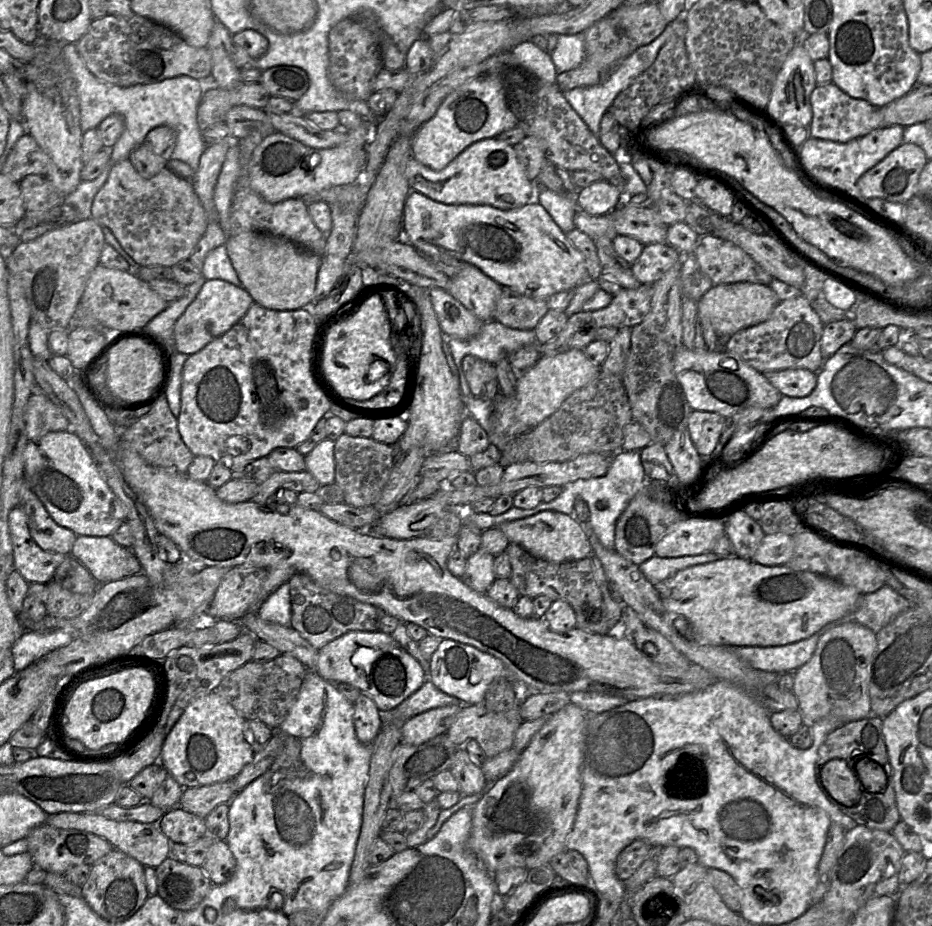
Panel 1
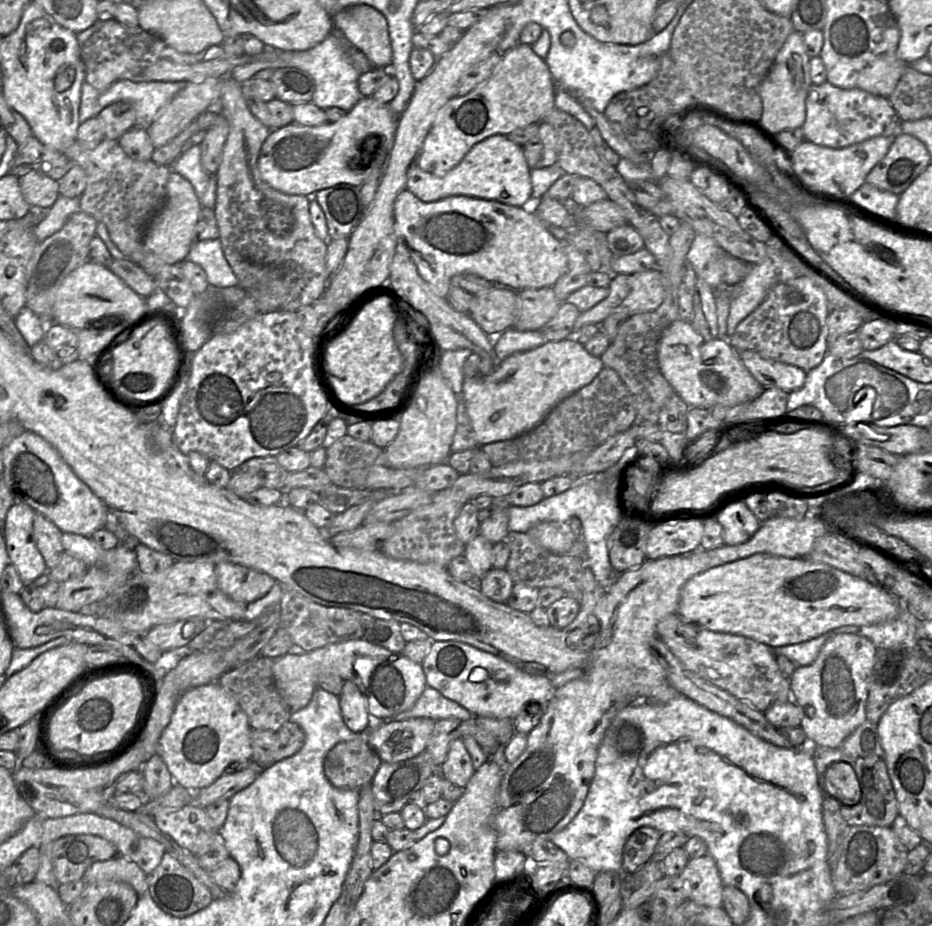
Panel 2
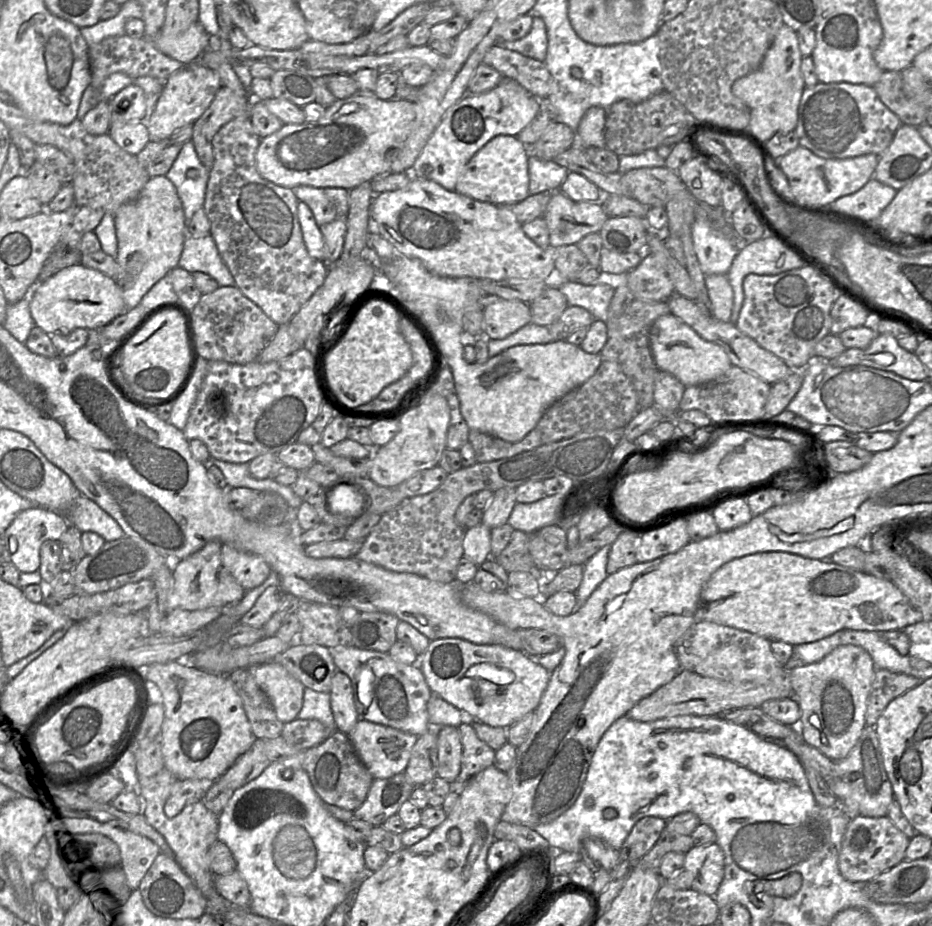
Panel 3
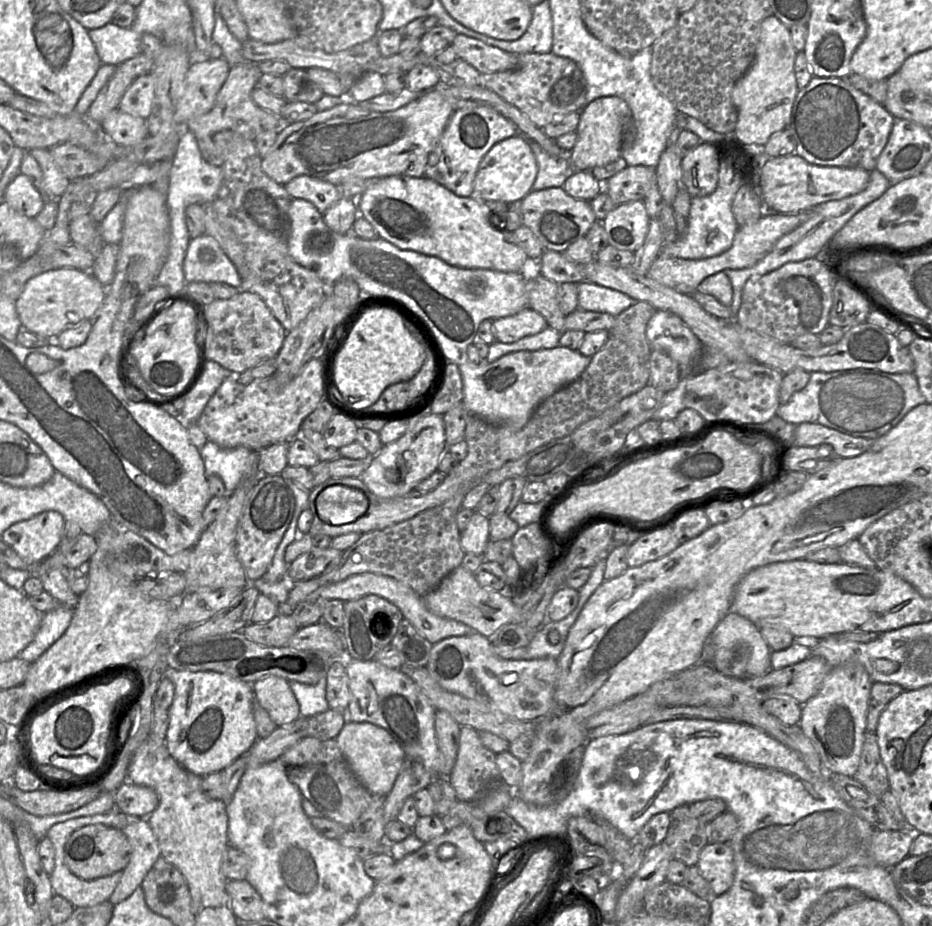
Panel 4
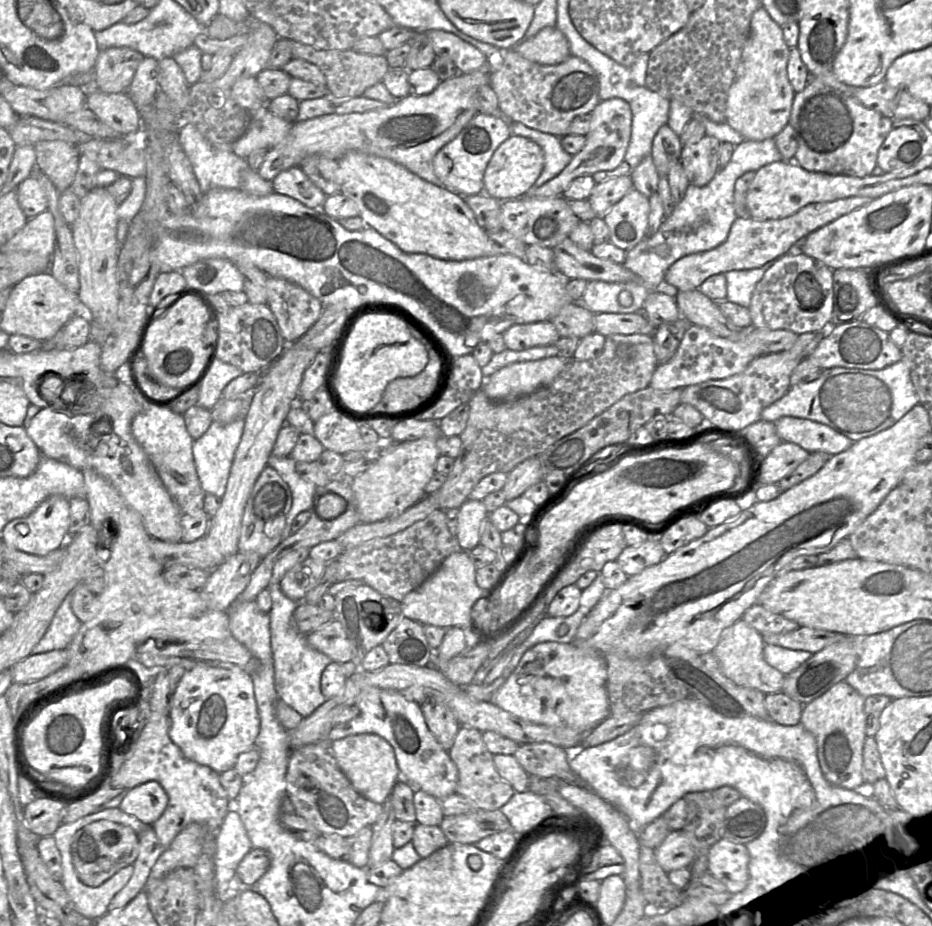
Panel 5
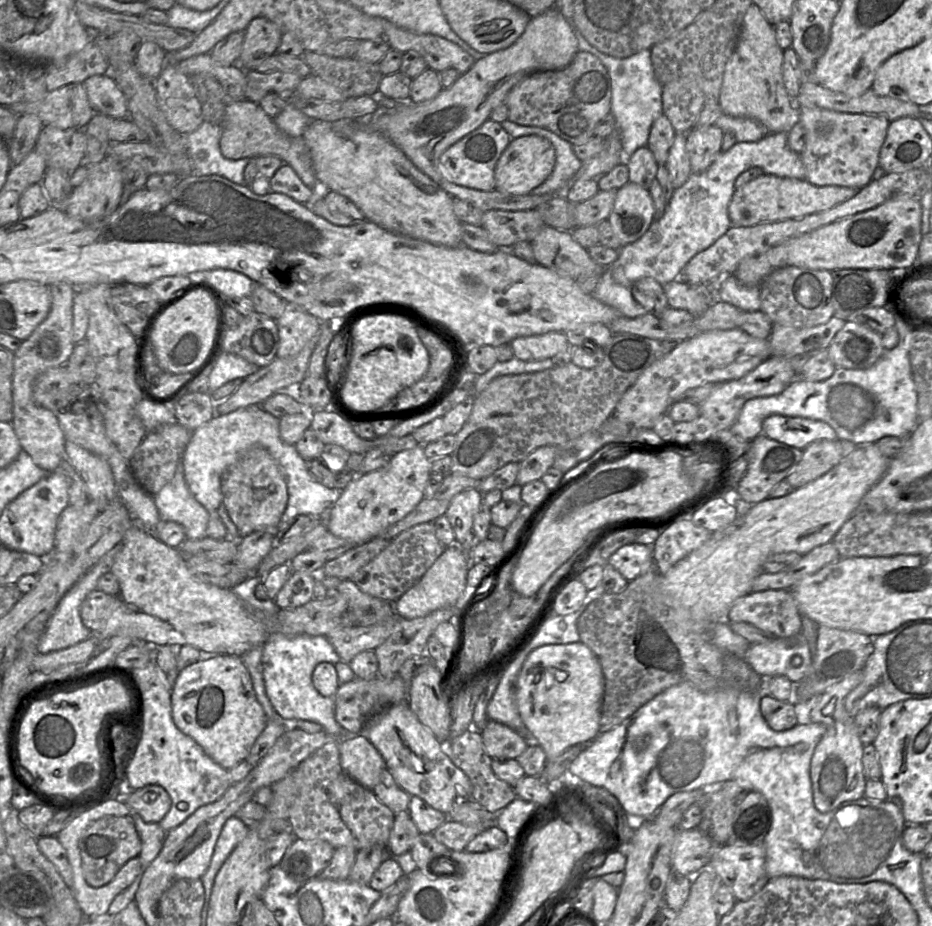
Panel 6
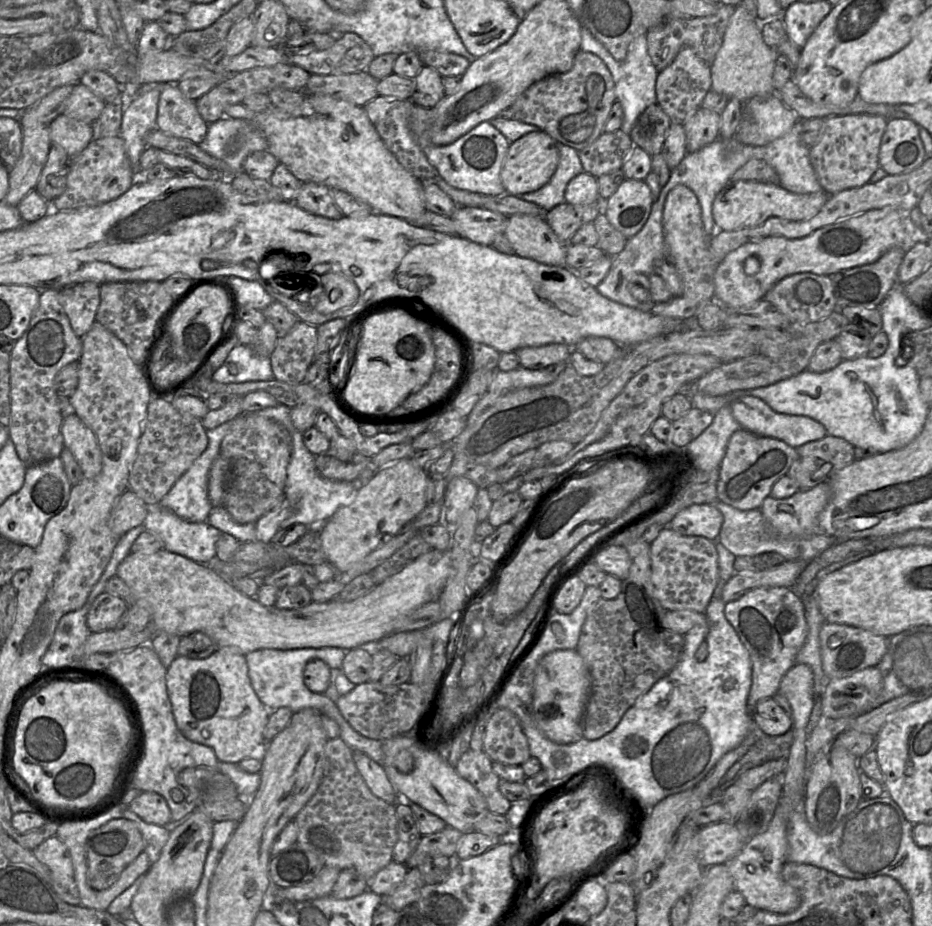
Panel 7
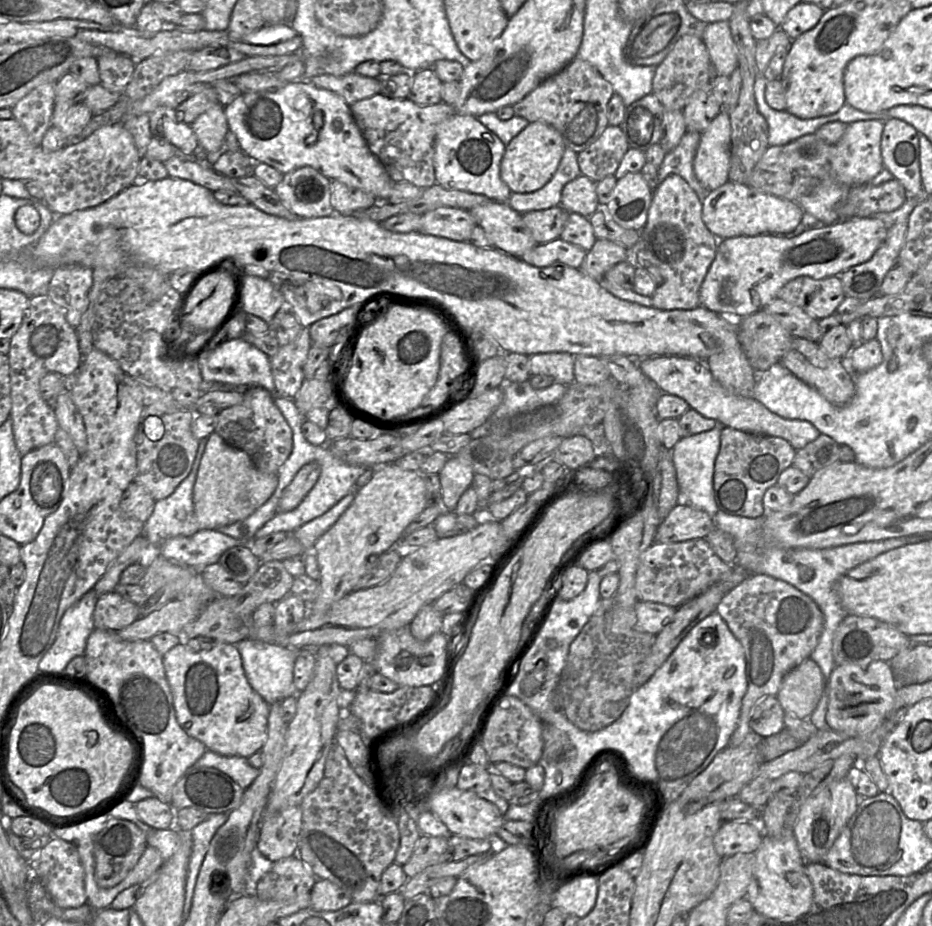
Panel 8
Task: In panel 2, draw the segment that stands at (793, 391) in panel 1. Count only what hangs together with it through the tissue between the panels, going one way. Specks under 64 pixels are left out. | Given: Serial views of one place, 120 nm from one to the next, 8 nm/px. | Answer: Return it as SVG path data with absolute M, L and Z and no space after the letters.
M738 351L751 375L764 388L780 388L788 393L803 387L807 372L794 365L762 357L755 351Z

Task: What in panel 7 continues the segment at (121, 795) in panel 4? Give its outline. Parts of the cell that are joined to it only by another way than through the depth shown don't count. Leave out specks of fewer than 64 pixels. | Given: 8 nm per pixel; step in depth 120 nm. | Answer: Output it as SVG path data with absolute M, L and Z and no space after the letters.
M141 792L129 808L143 821L149 824L166 826L171 823L171 811L163 796L155 792Z

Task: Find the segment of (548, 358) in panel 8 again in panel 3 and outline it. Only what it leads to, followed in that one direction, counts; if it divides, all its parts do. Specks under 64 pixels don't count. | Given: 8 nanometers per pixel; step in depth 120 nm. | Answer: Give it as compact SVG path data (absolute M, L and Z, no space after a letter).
M496 296L484 299L483 334L486 339L504 339L531 323L531 309L520 300L506 300Z

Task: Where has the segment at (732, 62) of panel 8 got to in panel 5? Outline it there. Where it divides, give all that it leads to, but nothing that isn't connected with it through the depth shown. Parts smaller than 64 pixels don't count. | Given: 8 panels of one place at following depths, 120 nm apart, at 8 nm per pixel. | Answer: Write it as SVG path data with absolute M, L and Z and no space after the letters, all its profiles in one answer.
M763 6L760 7L752 15L750 34L729 89L726 106L726 122L745 140L774 138L789 124L795 96L787 75L789 54L782 26L770 17Z

